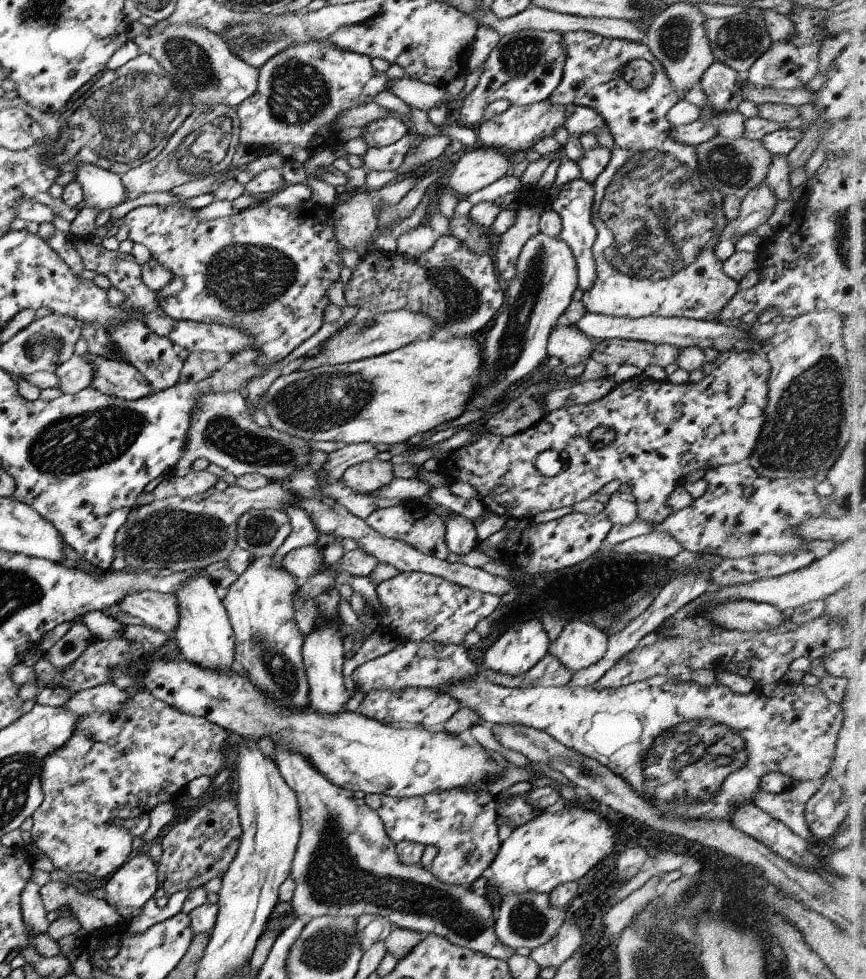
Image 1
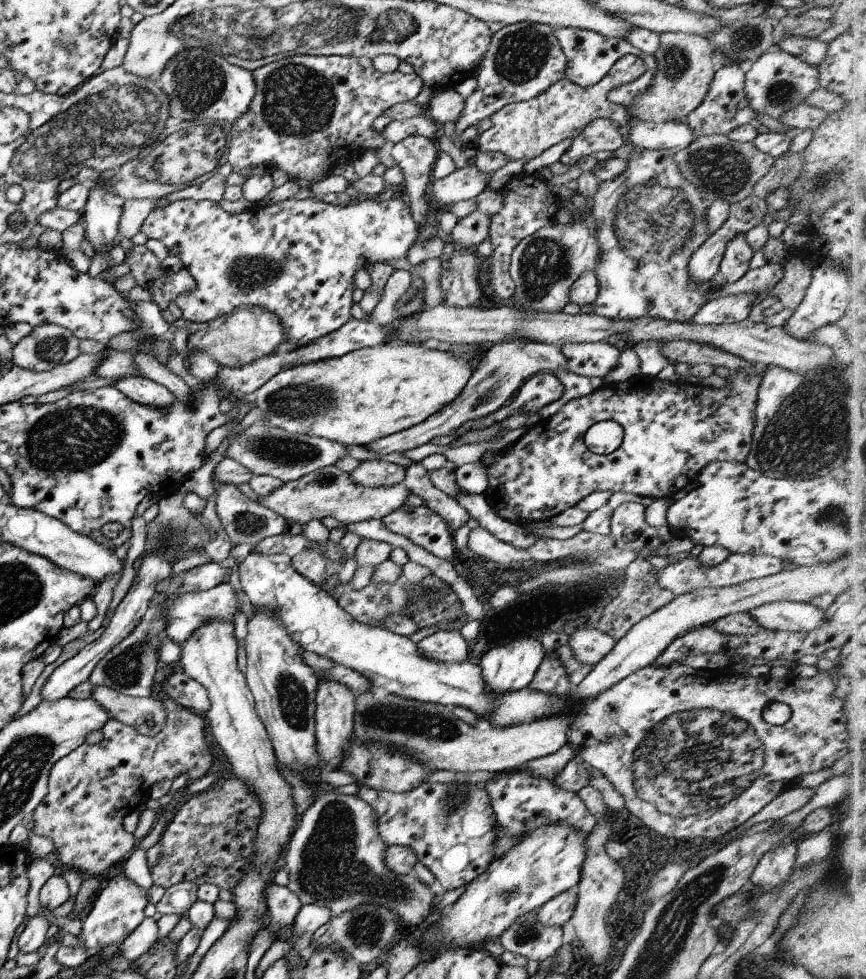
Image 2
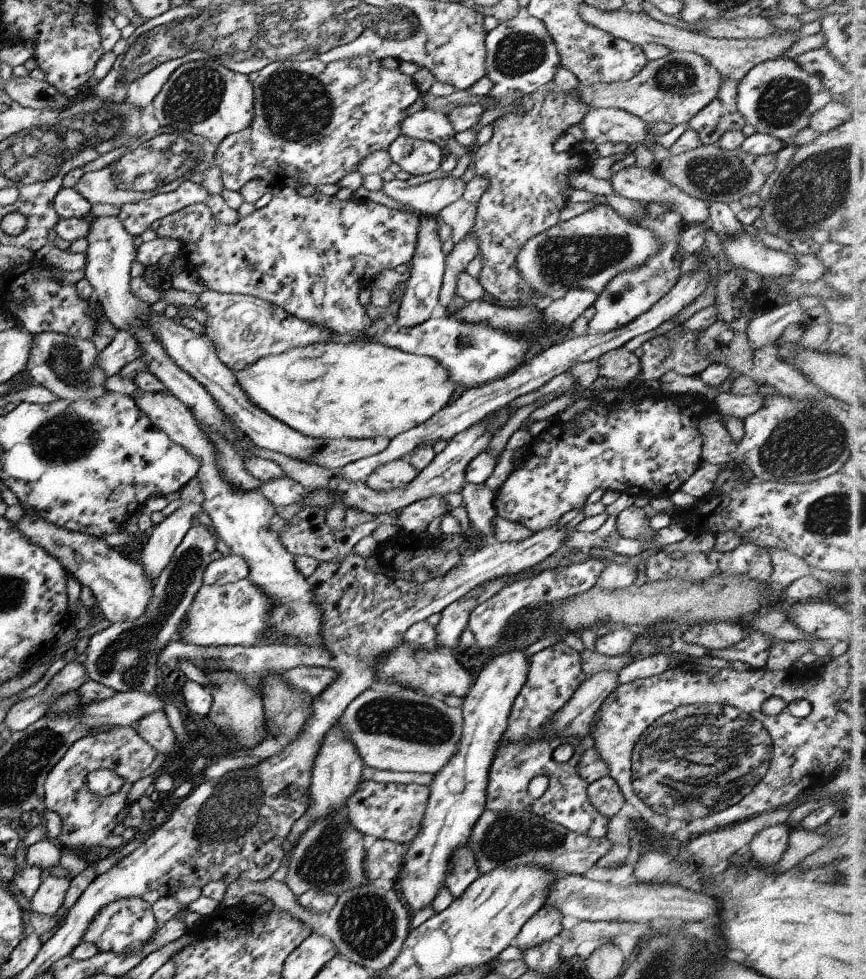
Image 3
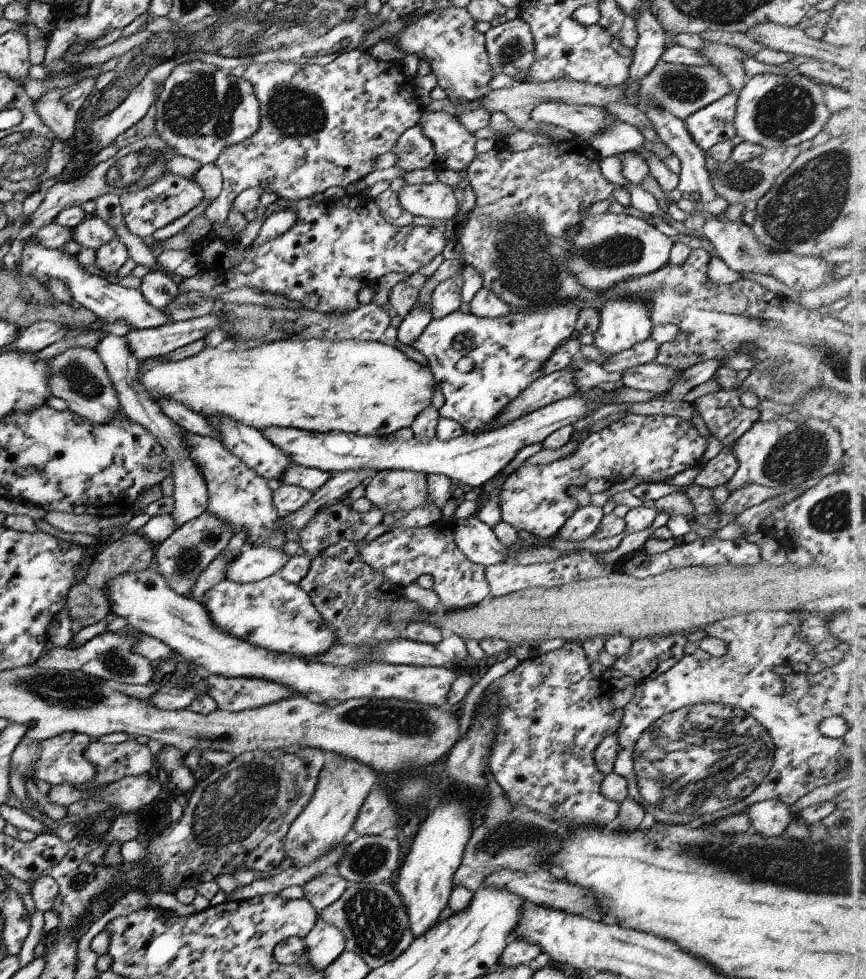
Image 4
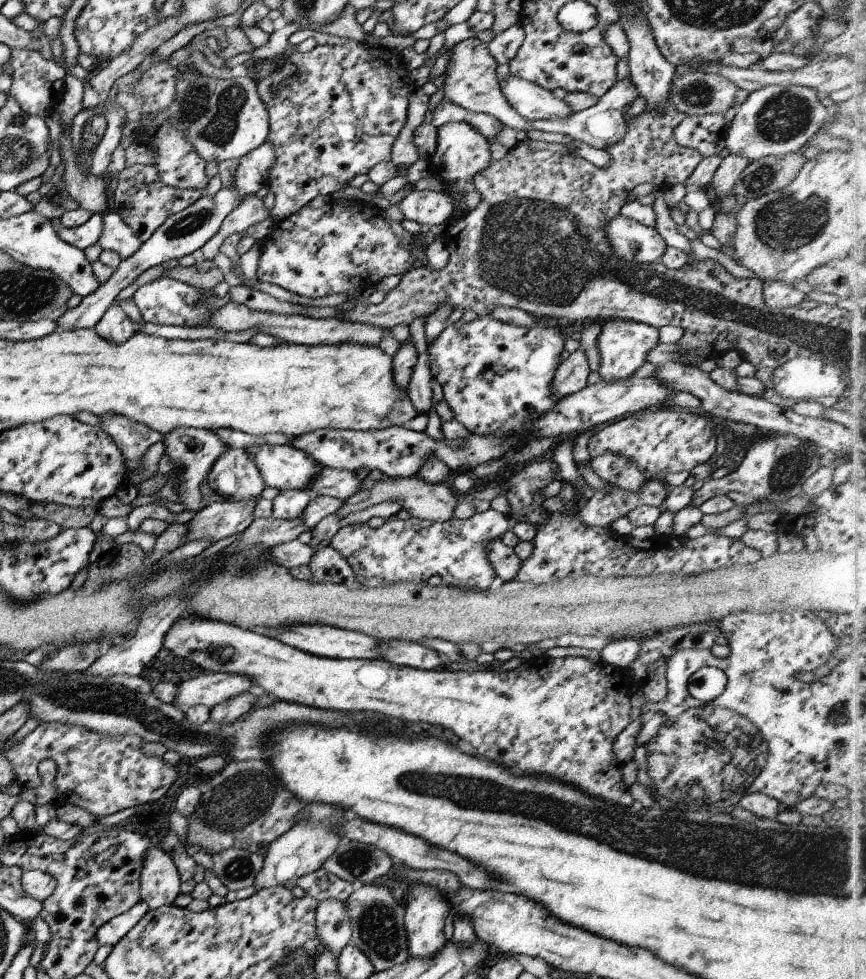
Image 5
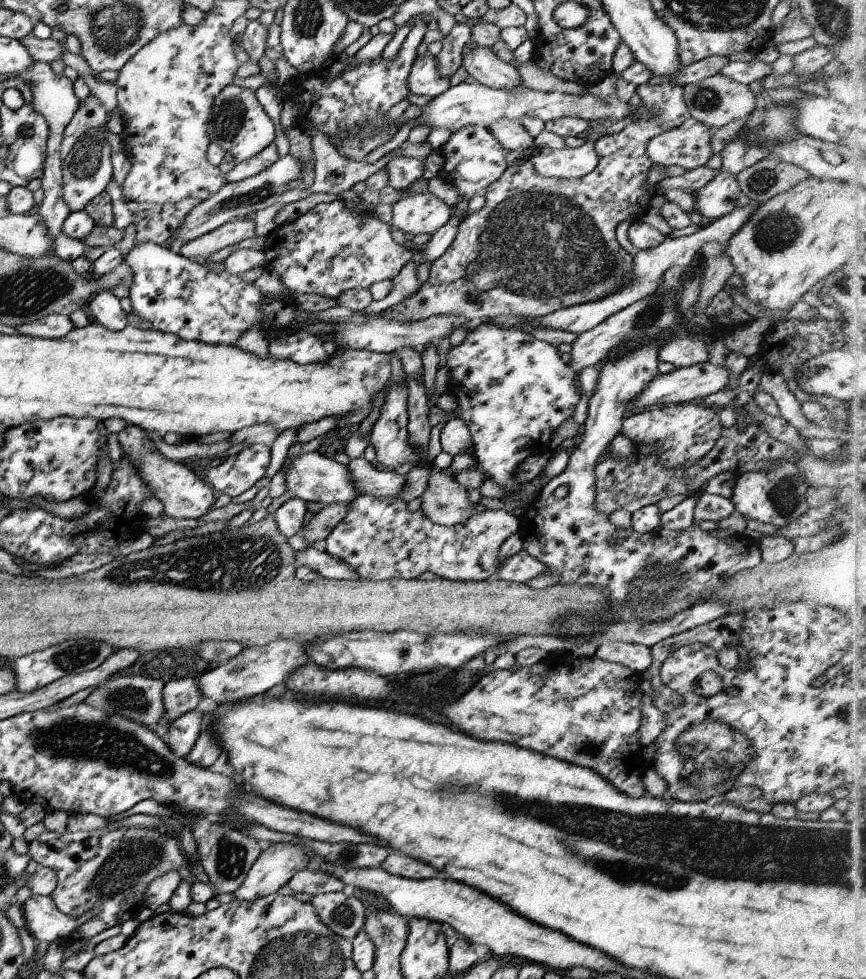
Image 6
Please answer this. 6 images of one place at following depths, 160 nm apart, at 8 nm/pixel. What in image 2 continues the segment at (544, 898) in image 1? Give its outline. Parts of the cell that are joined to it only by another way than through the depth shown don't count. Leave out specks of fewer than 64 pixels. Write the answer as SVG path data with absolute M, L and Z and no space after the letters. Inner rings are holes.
M537 910L520 914L498 936L504 951L520 954L539 962L557 952L562 945L560 926L543 926L537 920Z

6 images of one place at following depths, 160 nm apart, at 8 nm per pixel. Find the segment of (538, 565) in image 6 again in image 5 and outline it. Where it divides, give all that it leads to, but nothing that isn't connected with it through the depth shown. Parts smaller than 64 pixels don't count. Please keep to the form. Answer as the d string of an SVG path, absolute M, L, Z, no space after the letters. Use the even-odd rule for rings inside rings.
M493 539L484 544L483 550L495 576L499 576L503 583L511 581L521 564L513 549L501 540Z

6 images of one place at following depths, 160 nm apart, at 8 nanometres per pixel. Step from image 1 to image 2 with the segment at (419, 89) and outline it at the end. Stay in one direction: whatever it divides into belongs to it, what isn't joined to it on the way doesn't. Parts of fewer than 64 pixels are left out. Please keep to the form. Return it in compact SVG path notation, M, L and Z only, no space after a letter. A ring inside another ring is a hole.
M452 87L443 88L442 91L432 89L431 99L427 110L431 119L439 124L452 122L456 124L465 106L463 98Z

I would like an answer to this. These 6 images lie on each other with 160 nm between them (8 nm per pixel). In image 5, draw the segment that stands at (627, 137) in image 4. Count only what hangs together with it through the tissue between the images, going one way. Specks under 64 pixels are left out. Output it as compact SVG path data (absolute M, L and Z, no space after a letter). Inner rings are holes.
M469 37L457 42L448 51L449 58L446 70L443 73L443 98L453 104L462 106L465 110L475 113L487 113L496 118L502 126L508 126L515 130L527 131L533 122L521 118L512 109L508 100L500 91L500 84L495 75L495 67L498 65L489 54L485 46L484 38ZM629 76L615 81L615 84L603 95L598 97L598 102L592 107L582 111L576 111L564 119L541 119L535 123L535 126L541 132L560 132L567 134L573 140L585 142L593 148L600 148L605 150L607 147L619 142L626 133L626 122L623 119L623 108L627 104L631 104L638 93L636 92L635 85L631 82Z

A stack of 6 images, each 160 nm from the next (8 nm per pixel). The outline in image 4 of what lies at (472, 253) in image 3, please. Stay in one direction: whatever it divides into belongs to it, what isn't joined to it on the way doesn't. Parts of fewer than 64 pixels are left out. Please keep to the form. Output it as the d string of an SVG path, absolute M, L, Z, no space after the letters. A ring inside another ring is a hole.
M457 273L435 286L431 292L429 304L432 319L443 318L459 308L461 283L461 273Z

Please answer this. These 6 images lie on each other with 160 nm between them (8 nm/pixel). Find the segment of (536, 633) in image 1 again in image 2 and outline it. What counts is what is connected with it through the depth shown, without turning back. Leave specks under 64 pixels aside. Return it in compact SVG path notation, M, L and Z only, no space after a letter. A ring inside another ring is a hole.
M531 637L515 639L505 645L493 647L485 652L479 660L481 680L495 694L521 690L531 682L543 656L545 656L543 646L539 640Z

